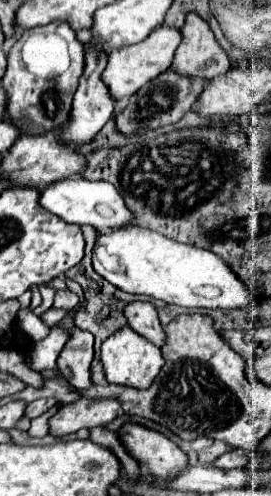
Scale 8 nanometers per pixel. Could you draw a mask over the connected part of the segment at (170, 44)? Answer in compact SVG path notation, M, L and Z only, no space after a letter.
M162 25L162 27L156 27L140 43L114 49L110 53L108 67L104 71L106 85L110 87L110 93L114 95L114 99L122 99L122 97L134 95L142 85L146 85L150 79L154 79L156 75L160 75L162 71L166 71L172 65L172 61L174 61L174 51L178 49L180 41L182 41L182 31L180 29L176 29L176 27L164 27Z

